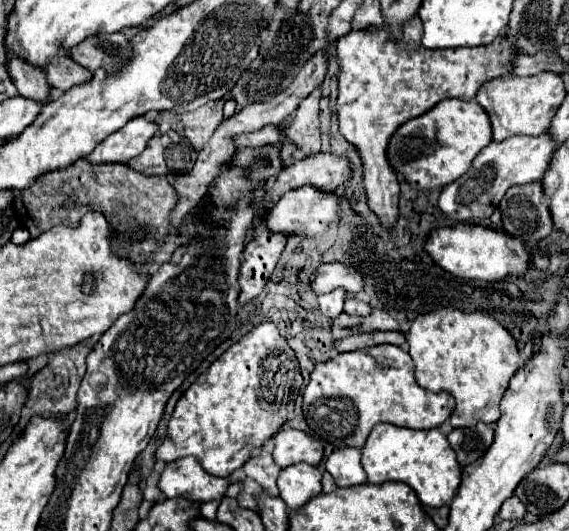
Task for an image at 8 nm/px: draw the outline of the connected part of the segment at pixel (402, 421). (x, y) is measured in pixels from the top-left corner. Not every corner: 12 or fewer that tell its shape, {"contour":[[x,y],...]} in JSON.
{"contour":[[343,352],[315,366],[307,426],[361,448],[379,422],[439,428],[447,392],[415,382],[411,358]]}

